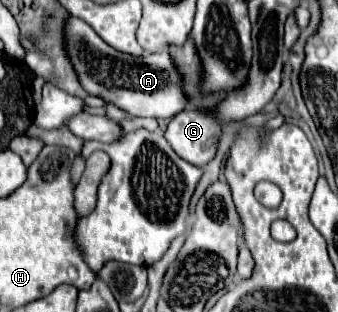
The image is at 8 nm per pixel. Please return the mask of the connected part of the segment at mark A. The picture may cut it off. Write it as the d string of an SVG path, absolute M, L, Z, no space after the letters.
M73 16L69 18L65 36L67 36L67 50L71 54L79 80L89 94L101 96L103 100L117 104L121 110L133 116L143 118L147 116L157 120L173 118L189 104L189 98L183 90L181 72L175 66L169 50L143 56L123 54L111 48L107 42L103 42L87 22Z

